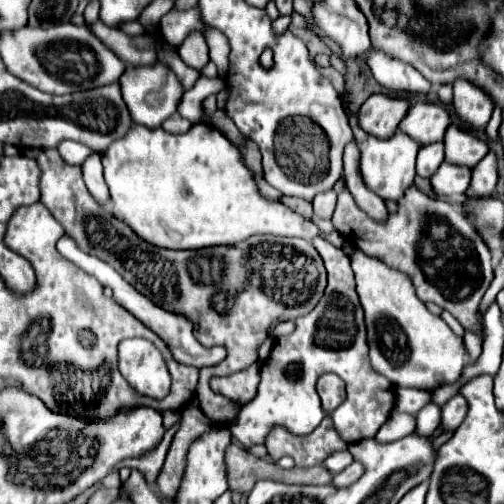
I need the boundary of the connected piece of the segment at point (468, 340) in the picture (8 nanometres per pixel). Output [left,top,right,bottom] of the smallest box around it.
[464,329,482,363]

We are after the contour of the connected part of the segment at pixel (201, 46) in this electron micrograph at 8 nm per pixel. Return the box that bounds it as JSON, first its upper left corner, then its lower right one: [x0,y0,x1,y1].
[178,31,210,71]

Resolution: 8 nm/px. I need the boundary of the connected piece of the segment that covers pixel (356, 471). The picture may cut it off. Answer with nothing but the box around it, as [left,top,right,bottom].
[332,461,362,487]

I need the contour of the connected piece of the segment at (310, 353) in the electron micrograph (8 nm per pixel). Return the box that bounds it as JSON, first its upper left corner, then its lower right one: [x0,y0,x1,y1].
[230,237,394,447]

